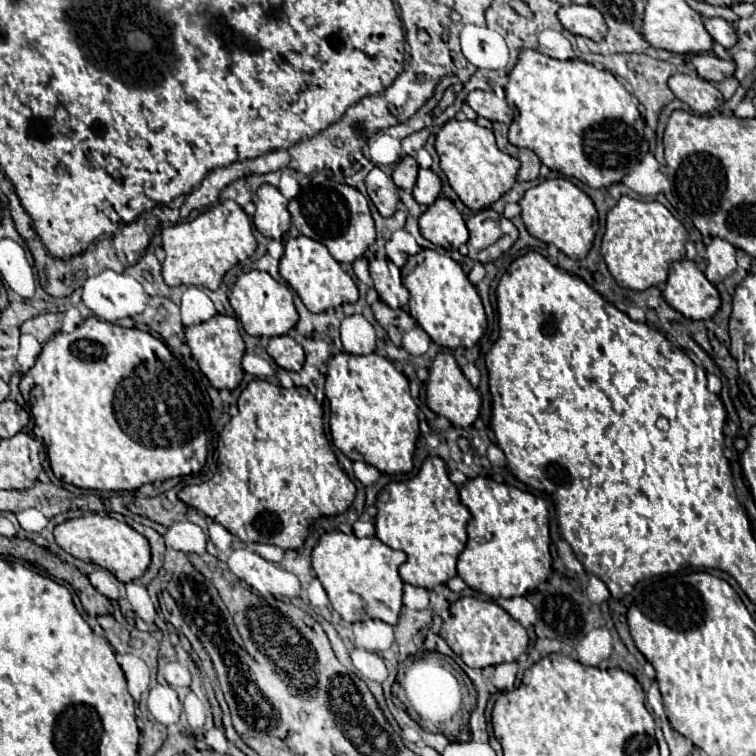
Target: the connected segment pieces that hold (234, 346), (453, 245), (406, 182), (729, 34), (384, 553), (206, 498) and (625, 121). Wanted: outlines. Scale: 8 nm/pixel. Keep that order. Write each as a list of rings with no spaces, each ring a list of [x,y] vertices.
[[[217,314],[209,322],[201,322],[195,326],[185,328],[187,334],[187,346],[191,348],[193,358],[197,360],[201,372],[209,378],[211,386],[217,390],[235,390],[243,378],[243,368],[241,368],[241,358],[245,354],[245,342],[239,332],[239,324],[231,316]]]
[[[439,196],[419,218],[421,234],[445,250],[457,250],[467,242],[467,226],[455,204]]]
[[[403,156],[401,162],[395,166],[391,178],[399,188],[403,188],[405,192],[411,192],[415,180],[417,180],[417,170],[419,170],[419,166],[417,166],[415,158],[413,156]]]
[[[705,18],[705,28],[711,34],[715,42],[719,42],[725,48],[733,48],[737,44],[737,30],[731,22],[725,18]]]
[[[327,532],[313,548],[313,570],[323,584],[331,608],[345,622],[361,622],[367,618],[379,618],[387,624],[397,624],[403,608],[403,580],[399,566],[407,560],[407,554],[393,550],[379,538],[357,538],[355,534]]]
[[[251,380],[239,396],[239,416],[223,428],[217,444],[217,472],[199,486],[179,490],[179,500],[225,526],[243,542],[273,544],[283,550],[301,550],[305,532],[321,516],[345,514],[355,498],[355,484],[339,468],[323,430],[323,408],[307,388],[281,388],[267,380]]]
[[[521,50],[517,64],[509,74],[505,94],[507,102],[517,110],[515,120],[509,126],[509,142],[513,146],[533,150],[541,164],[549,166],[551,170],[565,176],[575,176],[591,188],[605,188],[621,182],[621,178],[639,162],[639,146],[643,142],[645,128],[639,102],[609,70],[585,64],[579,58],[561,62],[537,50]]]

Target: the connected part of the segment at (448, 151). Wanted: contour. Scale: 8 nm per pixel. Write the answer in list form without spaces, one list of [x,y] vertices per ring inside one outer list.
[[[449,120],[435,140],[435,148],[441,160],[441,170],[449,178],[451,188],[461,198],[461,202],[471,210],[483,210],[497,202],[505,192],[511,190],[519,172],[519,160],[501,152],[495,144],[493,130],[481,128],[471,120]]]

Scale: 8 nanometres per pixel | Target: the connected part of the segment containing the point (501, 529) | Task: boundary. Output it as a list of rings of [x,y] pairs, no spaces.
[[[483,476],[469,480],[459,492],[461,502],[471,512],[469,540],[457,560],[457,574],[467,586],[489,598],[513,598],[527,596],[550,577],[553,559],[549,552],[549,510],[543,498]]]

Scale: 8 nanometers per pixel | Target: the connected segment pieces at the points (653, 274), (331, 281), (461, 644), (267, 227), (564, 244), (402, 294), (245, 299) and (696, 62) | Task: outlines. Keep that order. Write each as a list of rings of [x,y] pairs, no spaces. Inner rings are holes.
[[[621,196],[607,214],[601,252],[611,276],[619,286],[631,290],[647,290],[651,286],[663,288],[669,276],[669,266],[685,258],[685,240],[685,226],[663,204]]]
[[[303,234],[287,240],[279,272],[287,280],[287,284],[301,296],[303,304],[311,312],[325,312],[327,308],[339,308],[345,302],[355,304],[359,298],[359,290],[353,278],[339,266],[339,262],[329,254],[329,250],[321,242],[311,240]]]
[[[459,598],[451,604],[449,612],[451,618],[444,622],[441,636],[449,644],[449,648],[471,668],[487,668],[501,662],[515,662],[527,650],[527,630],[493,600]]]
[[[263,184],[257,190],[257,212],[253,216],[255,228],[271,240],[283,240],[283,236],[289,232],[291,216],[287,210],[287,198],[269,184]]]
[[[565,178],[545,180],[535,188],[527,190],[525,196],[519,200],[519,206],[521,218],[531,236],[547,244],[555,244],[563,254],[567,254],[573,260],[583,260],[587,256],[595,238],[593,220],[597,216],[597,210],[591,198],[583,190],[579,190],[573,182]]]
[[[389,258],[371,260],[369,272],[373,276],[379,298],[389,308],[403,308],[409,302],[409,290],[401,282],[401,272]]]
[[[251,270],[237,278],[235,286],[229,292],[229,302],[249,336],[283,336],[297,324],[297,310],[291,290],[285,284],[273,280],[271,274],[261,270]]]
[[[695,54],[691,58],[695,72],[707,82],[721,82],[735,72],[735,64],[729,60],[721,60],[713,54]]]

